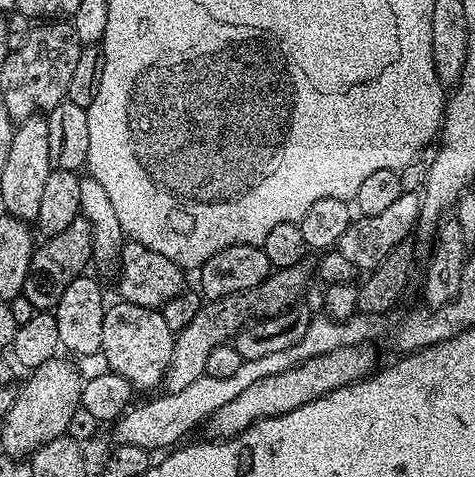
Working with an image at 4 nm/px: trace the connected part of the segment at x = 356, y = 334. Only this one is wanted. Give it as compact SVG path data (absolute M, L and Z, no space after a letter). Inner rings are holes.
M320 313L315 320L312 318L308 322L307 332L305 337L301 337L301 341L285 349L277 349L277 353L265 353L265 357L244 359L241 369L237 369L237 373L233 373L230 377L209 377L205 374L197 381L192 381L186 389L167 391L156 399L149 400L148 403L136 402L114 424L116 440L119 443L144 447L152 453L158 452L158 447L174 448L180 441L188 438L186 435L198 423L206 424L211 415L217 413L217 409L221 409L223 405L233 401L233 397L249 389L253 381L262 381L265 377L277 377L277 373L285 373L287 369L293 369L299 363L317 357L321 353L333 353L333 349L370 344L375 341L371 339L377 338L382 333L383 321L380 316L366 313L356 313L348 319L333 319L326 313Z

